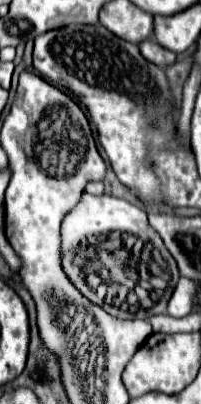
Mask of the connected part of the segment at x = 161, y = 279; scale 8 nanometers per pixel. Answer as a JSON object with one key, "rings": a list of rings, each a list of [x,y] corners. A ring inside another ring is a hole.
{"rings":[[[85,193],[83,199],[63,217],[63,223],[61,223],[61,247],[63,247],[63,269],[67,271],[67,275],[71,277],[71,283],[95,305],[101,305],[107,313],[119,317],[119,319],[137,319],[137,317],[151,317],[151,315],[157,315],[157,313],[165,313],[165,307],[167,307],[167,301],[177,285],[177,279],[179,279],[179,271],[177,271],[177,265],[173,261],[173,257],[169,255],[167,247],[163,245],[161,237],[157,235],[155,229],[151,229],[149,221],[147,221],[147,213],[125,201],[125,199],[117,199],[117,197],[111,197],[111,195],[89,195]],[[113,233],[125,233],[125,263],[121,263],[119,267],[123,267],[125,273],[133,273],[137,275],[139,279],[135,283],[139,283],[141,287],[147,287],[149,291],[149,299],[151,299],[151,305],[149,309],[141,307],[141,303],[135,303],[135,311],[129,309],[129,311],[123,311],[121,307],[113,305],[113,303],[107,303],[105,297],[99,297],[97,295],[97,289],[93,289],[89,283],[85,283],[85,275],[83,275],[83,267],[79,267],[75,263],[75,255],[77,255],[77,247],[91,239],[91,237],[97,237],[97,235],[113,235]]]}

